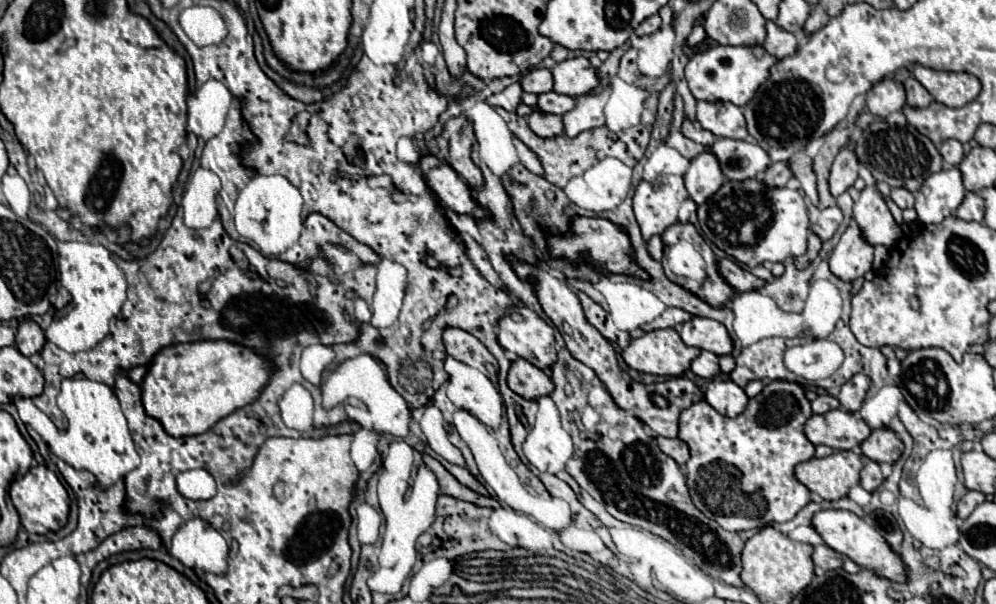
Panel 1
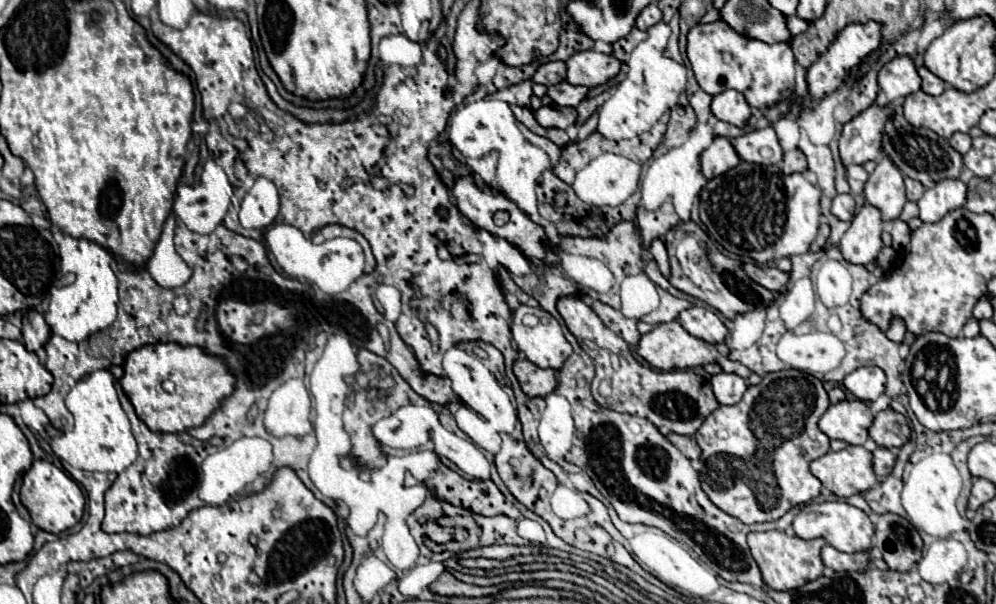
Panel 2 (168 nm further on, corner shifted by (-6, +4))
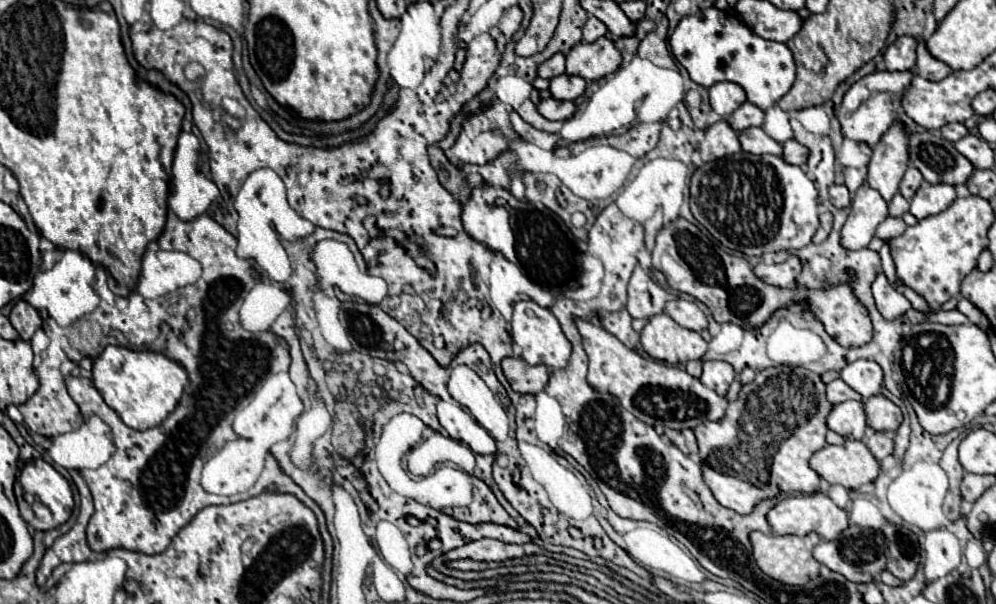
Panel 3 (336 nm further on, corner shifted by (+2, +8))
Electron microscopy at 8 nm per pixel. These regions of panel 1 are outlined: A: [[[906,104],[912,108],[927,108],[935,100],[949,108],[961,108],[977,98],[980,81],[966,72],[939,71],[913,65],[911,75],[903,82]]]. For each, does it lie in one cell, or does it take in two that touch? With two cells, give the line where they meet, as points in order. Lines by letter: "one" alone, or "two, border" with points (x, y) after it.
A: two, border (912, 74), (923, 87), (934, 99)

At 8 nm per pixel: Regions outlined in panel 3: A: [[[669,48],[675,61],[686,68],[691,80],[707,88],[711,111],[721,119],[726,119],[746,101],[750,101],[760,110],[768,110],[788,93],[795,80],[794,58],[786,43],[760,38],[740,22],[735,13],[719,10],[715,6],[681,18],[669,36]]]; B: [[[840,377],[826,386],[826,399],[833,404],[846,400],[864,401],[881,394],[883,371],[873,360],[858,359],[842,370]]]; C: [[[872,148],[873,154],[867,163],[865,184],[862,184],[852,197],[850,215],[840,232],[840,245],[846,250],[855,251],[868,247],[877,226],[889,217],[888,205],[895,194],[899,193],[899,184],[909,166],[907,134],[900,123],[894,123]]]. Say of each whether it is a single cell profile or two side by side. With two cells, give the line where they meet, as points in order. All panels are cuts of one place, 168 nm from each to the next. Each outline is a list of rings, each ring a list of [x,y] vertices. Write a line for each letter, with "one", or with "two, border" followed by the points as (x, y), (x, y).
A: two, border (707, 88), (718, 81), (733, 81), (741, 87), (747, 100)
B: two, border (839, 378), (843, 379), (864, 399)
C: two, border (865, 183), (872, 187), (888, 203)

